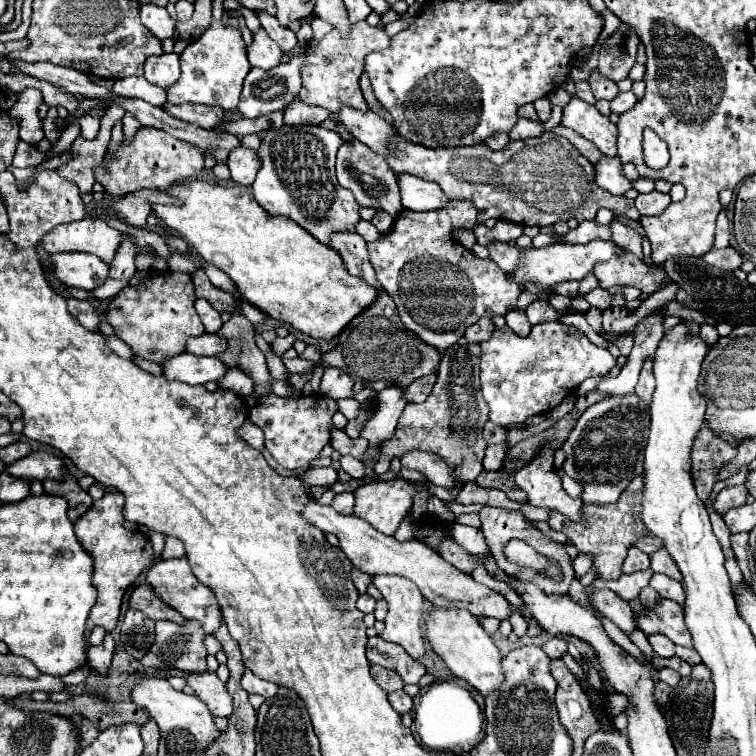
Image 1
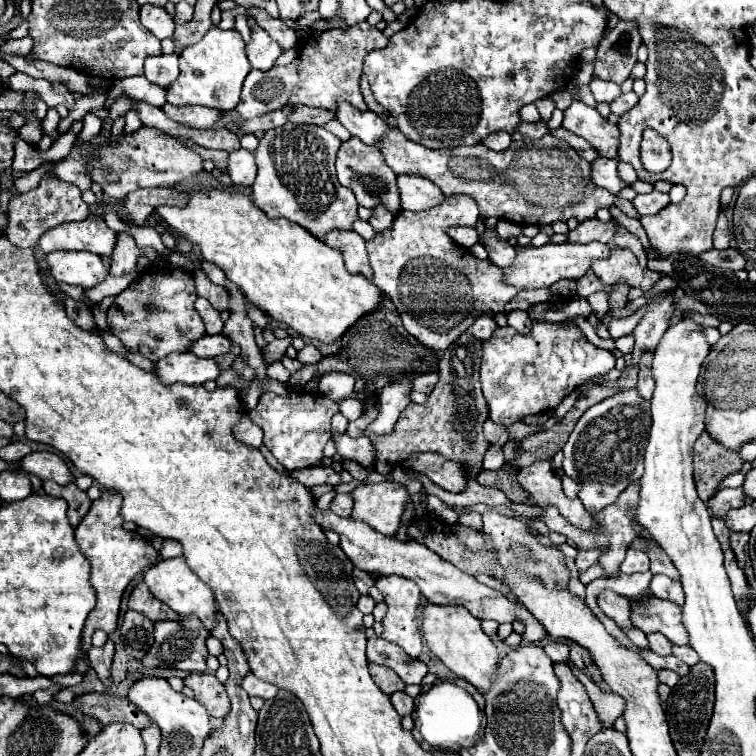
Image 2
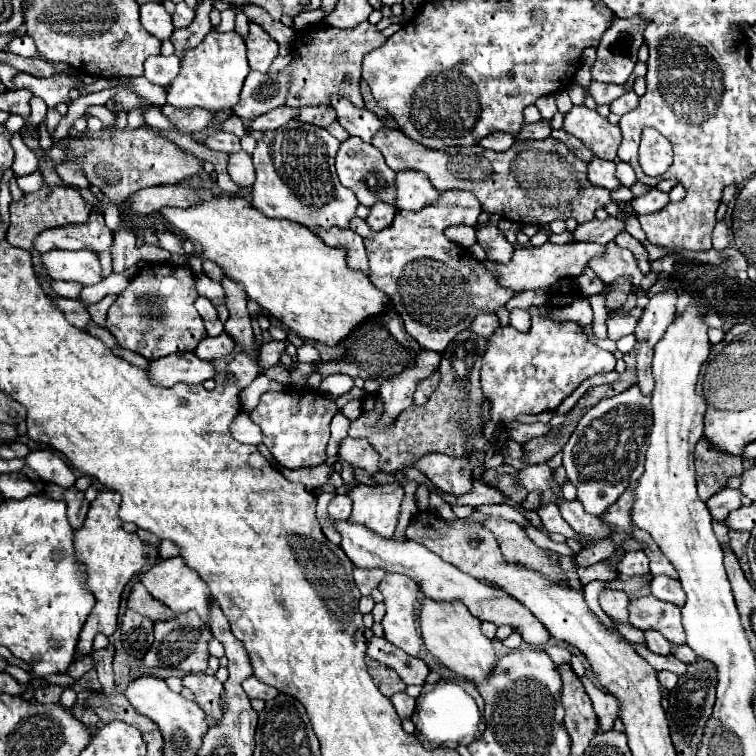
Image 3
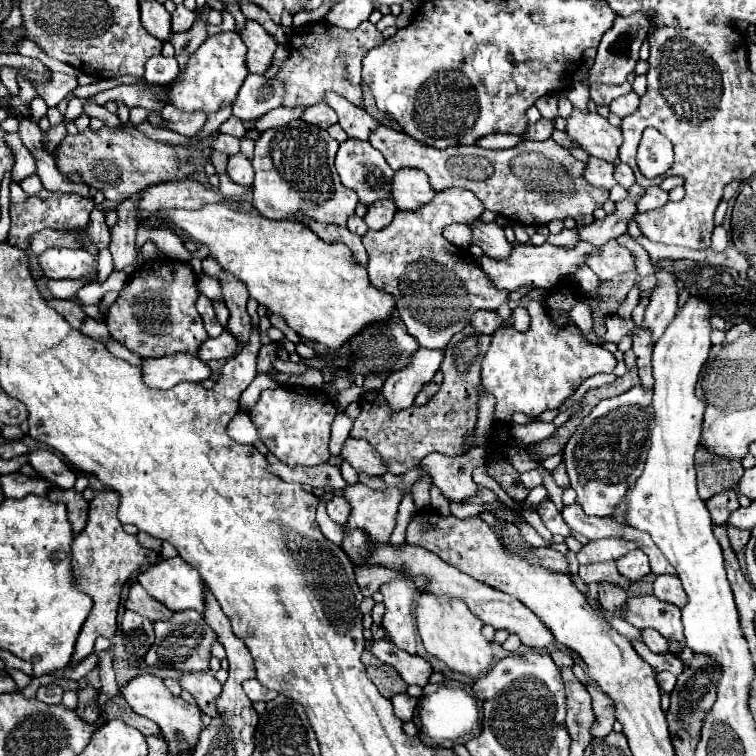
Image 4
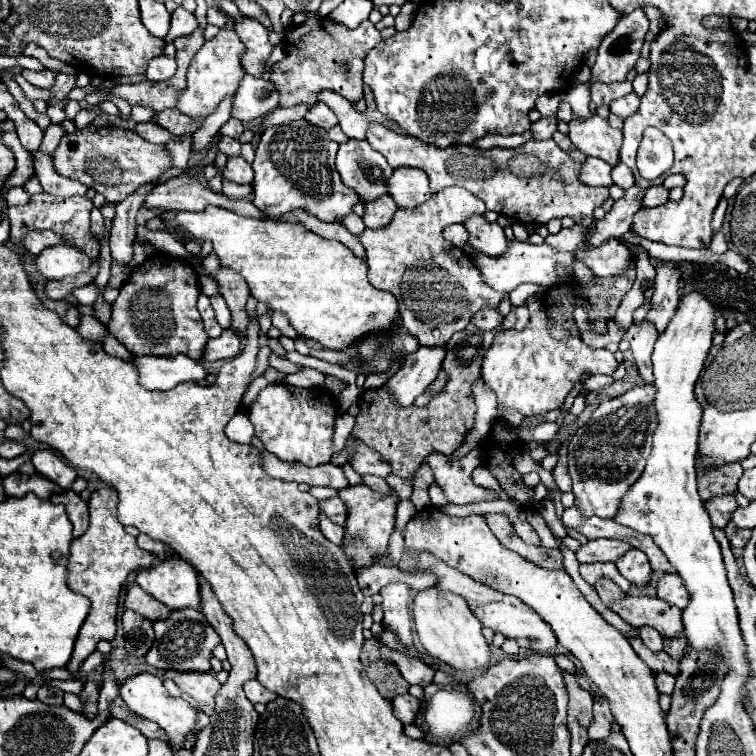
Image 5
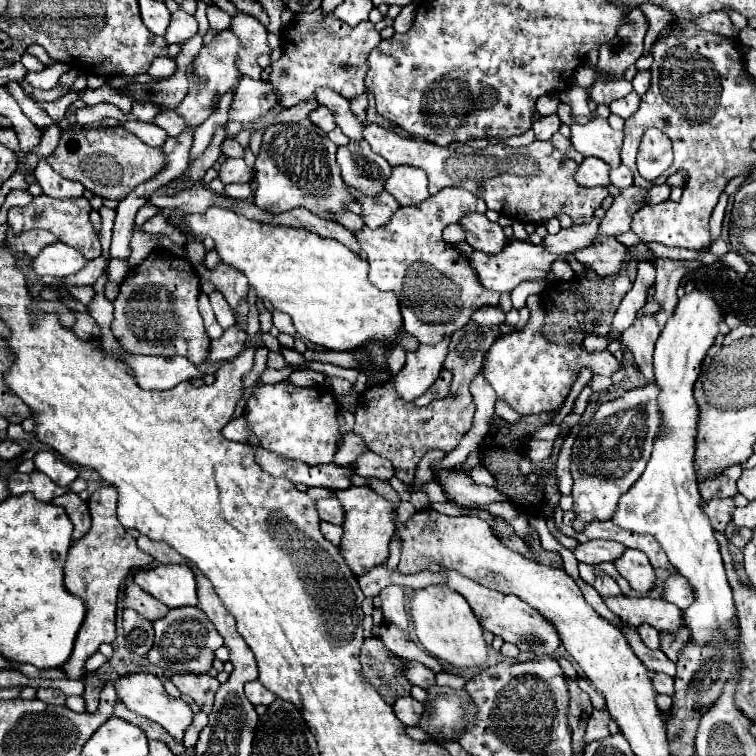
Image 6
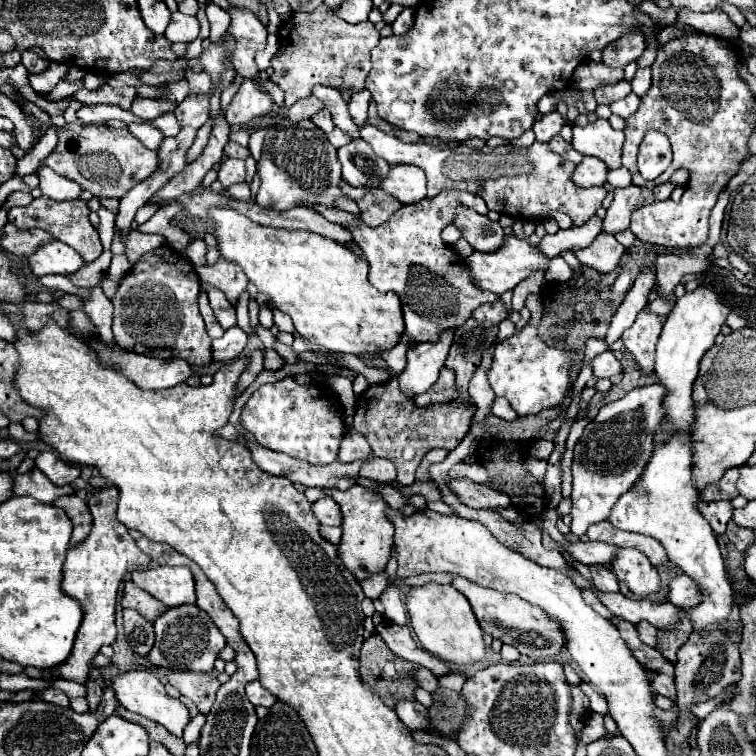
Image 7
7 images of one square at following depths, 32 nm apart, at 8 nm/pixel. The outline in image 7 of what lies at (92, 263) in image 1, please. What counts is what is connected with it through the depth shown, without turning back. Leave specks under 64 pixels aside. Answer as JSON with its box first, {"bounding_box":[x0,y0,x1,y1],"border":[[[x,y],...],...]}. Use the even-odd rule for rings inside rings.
{"bounding_box":[30,240,82,276],"border":[[[50,240],[48,244],[40,246],[30,258],[30,270],[36,274],[36,276],[44,276],[44,274],[64,274],[64,276],[70,276],[74,272],[52,272],[52,270],[80,270],[82,268],[82,258],[80,254],[70,248],[68,244],[64,242],[58,242],[58,240]]]}

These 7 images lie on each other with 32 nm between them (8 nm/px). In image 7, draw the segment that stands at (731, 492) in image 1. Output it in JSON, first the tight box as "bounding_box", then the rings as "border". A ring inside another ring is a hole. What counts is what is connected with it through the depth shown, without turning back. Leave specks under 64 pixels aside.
{"bounding_box":[698,500,732,536],"border":[[[700,500],[698,508],[700,508],[700,514],[710,522],[714,534],[722,536],[724,530],[726,530],[726,524],[732,518],[730,502],[728,500],[720,500],[720,502],[704,502],[704,500]]]}

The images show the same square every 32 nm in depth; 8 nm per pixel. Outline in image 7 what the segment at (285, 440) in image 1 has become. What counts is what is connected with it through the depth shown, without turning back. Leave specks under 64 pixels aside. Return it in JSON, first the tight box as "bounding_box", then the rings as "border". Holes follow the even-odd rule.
{"bounding_box":[240,376,344,464],"border":[[[286,376],[260,386],[248,398],[240,414],[240,424],[268,450],[284,452],[310,464],[330,464],[338,458],[344,422],[334,394],[326,394],[326,390],[320,390],[316,384],[300,384],[292,376]]]}

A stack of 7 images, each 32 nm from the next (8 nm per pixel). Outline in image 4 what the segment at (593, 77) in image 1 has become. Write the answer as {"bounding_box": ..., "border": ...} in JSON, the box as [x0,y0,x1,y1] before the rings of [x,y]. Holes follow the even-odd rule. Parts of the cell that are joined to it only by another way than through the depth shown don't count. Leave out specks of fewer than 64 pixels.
{"bounding_box":[590,82,632,106],"border":[[[630,82],[622,84],[622,86],[616,86],[616,84],[592,84],[590,86],[590,98],[596,106],[602,106],[602,104],[610,104],[612,100],[616,100],[618,96],[624,96],[632,90]]]}

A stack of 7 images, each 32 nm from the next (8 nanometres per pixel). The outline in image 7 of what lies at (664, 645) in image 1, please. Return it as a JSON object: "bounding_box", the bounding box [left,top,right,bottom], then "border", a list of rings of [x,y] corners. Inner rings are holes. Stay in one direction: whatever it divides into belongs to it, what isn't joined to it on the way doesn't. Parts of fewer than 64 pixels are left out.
{"bounding_box":[636,622,656,648],"border":[[[640,622],[640,624],[636,624],[636,630],[638,630],[638,634],[640,634],[640,640],[644,642],[644,644],[648,644],[648,646],[652,646],[652,648],[656,648],[656,628],[652,626],[652,624],[648,624],[648,622]]]}

